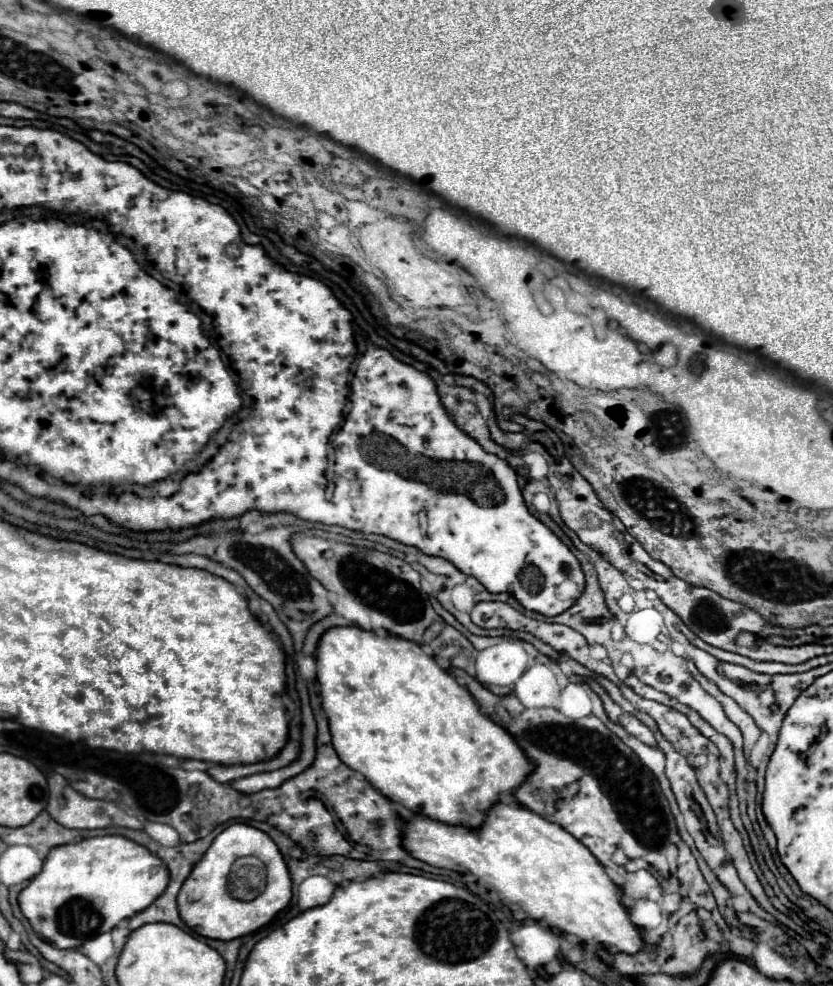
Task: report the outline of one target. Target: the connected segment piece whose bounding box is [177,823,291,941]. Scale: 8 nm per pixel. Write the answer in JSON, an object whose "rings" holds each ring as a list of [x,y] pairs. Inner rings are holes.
{"rings":[[[233,823],[215,837],[215,841],[211,843],[203,859],[193,867],[191,875],[187,877],[187,881],[183,883],[177,895],[179,915],[185,921],[185,925],[207,939],[221,939],[221,941],[231,941],[231,939],[237,939],[237,937],[243,937],[261,929],[281,909],[285,909],[289,901],[291,901],[291,879],[289,879],[287,865],[277,845],[267,833],[245,823]],[[245,855],[259,857],[267,867],[267,887],[253,901],[237,901],[227,891],[229,869],[235,859],[245,857]]]}

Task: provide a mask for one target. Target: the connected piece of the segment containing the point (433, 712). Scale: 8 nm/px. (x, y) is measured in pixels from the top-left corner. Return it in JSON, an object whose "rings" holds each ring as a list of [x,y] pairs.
{"rings":[[[333,627],[321,637],[315,659],[323,709],[339,759],[409,811],[445,825],[477,829],[501,795],[513,795],[535,771],[535,763],[515,737],[483,715],[471,693],[441,669],[425,647],[393,635],[379,637],[359,627]]]}

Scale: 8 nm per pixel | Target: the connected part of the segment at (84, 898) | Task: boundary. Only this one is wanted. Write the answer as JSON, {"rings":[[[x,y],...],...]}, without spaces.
{"rings":[[[119,835],[91,837],[79,843],[69,843],[65,847],[53,847],[43,863],[41,873],[35,875],[29,885],[19,893],[19,907],[39,937],[53,941],[53,945],[61,949],[75,949],[81,941],[107,933],[119,921],[147,909],[165,891],[167,883],[169,871],[165,863],[151,855],[145,847]]]}

